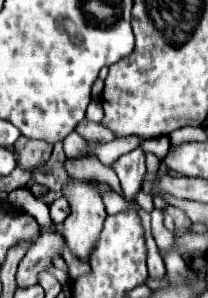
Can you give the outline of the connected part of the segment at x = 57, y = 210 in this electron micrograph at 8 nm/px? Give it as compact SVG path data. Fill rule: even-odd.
M59 197L59 199L55 199L55 201L51 203L51 219L53 219L57 225L61 225L61 223L65 221L67 213L71 213L71 209L69 209L65 197Z

